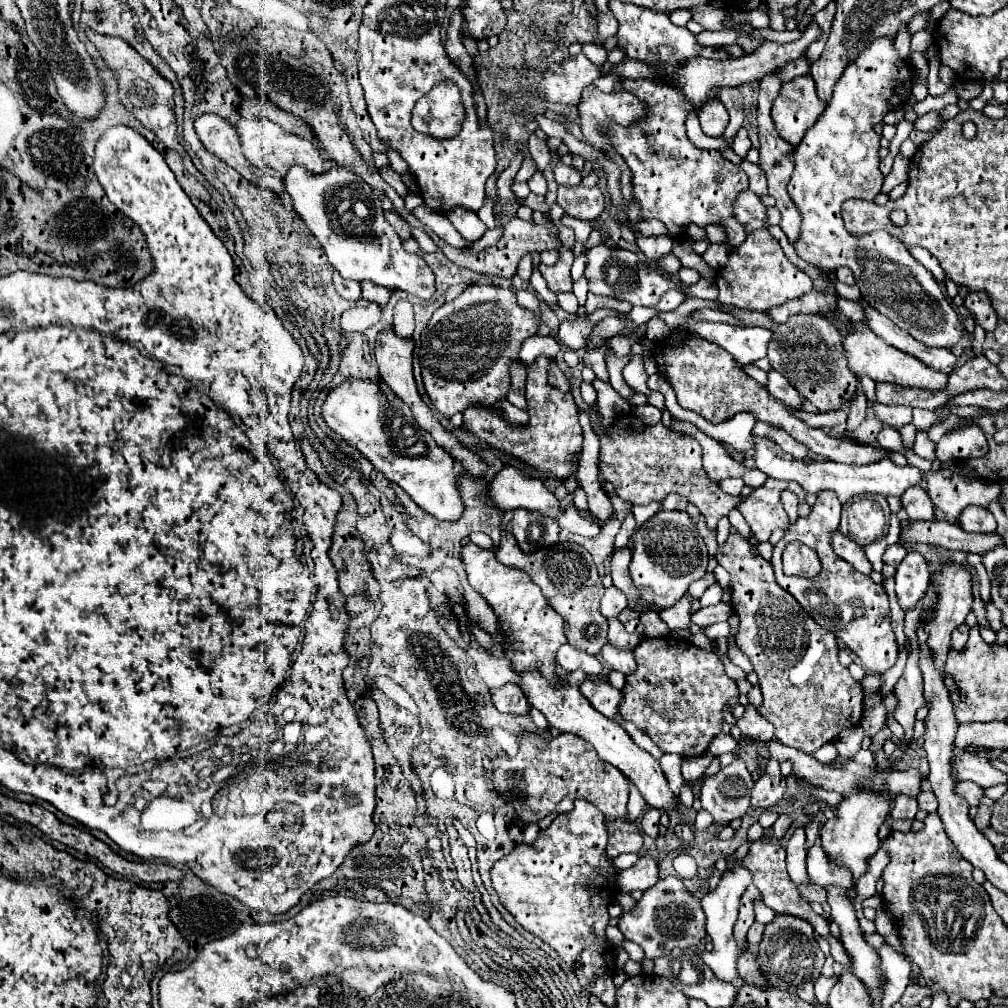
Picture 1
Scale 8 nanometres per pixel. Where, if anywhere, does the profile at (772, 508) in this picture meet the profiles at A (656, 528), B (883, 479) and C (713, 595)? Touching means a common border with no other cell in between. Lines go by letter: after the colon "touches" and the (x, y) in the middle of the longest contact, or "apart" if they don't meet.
A: apart
B: touches (790, 481)
C: apart

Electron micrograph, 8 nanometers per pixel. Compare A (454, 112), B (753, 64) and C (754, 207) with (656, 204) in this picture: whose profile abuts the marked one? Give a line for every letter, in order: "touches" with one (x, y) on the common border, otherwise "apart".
A: apart
B: touches (685, 94)
C: touches (736, 198)

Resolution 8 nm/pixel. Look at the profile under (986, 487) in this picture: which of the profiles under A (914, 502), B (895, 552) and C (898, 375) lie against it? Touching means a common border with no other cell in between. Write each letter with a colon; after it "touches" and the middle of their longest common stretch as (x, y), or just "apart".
A: touches (928, 495)
B: apart
C: apart

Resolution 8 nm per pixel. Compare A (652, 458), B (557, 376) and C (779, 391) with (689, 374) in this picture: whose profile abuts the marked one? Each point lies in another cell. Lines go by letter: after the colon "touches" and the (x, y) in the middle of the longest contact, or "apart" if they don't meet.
A: apart
B: apart
C: touches (777, 399)

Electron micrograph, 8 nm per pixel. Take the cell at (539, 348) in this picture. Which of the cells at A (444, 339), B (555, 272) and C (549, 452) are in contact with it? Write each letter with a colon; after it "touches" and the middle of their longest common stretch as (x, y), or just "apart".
A: touches (522, 344)
B: apart
C: touches (540, 356)

